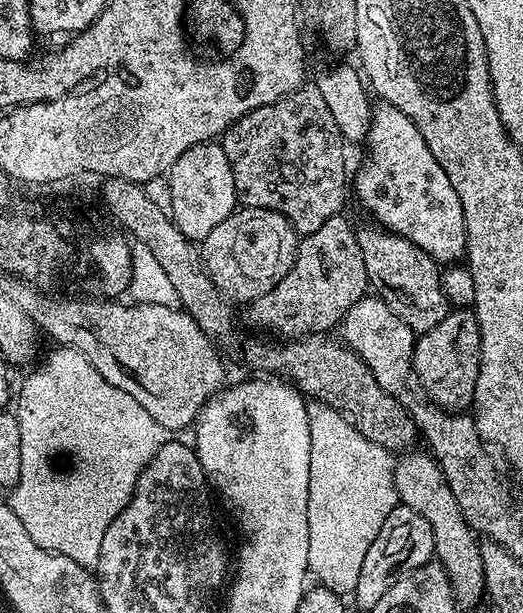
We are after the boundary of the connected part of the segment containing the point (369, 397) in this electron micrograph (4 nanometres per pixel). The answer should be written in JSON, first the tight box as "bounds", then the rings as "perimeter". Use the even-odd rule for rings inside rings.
{"bounds":[243,334,417,450],"perimeter":[[[316,334],[316,335],[305,335],[300,336],[298,339],[292,339],[290,342],[276,342],[271,338],[263,338],[267,340],[251,340],[247,345],[243,348],[243,360],[248,364],[251,368],[259,368],[260,373],[263,374],[278,374],[282,379],[292,383],[296,388],[299,389],[300,392],[303,393],[304,397],[310,398],[311,400],[319,400],[322,404],[327,404],[333,410],[337,410],[344,418],[354,426],[355,429],[358,430],[361,434],[365,434],[365,438],[369,438],[373,442],[377,442],[382,448],[386,448],[388,450],[396,450],[395,448],[399,448],[398,450],[407,450],[412,447],[411,444],[414,440],[417,440],[417,429],[415,426],[414,419],[408,411],[408,409],[399,402],[400,397],[398,395],[392,394],[390,392],[386,392],[385,390],[381,390],[381,386],[377,386],[377,378],[373,378],[373,374],[369,370],[369,366],[365,366],[365,362],[360,358],[356,352],[352,352],[350,348],[347,347],[346,344],[340,342],[338,339],[330,340],[330,335],[327,334]]]}

